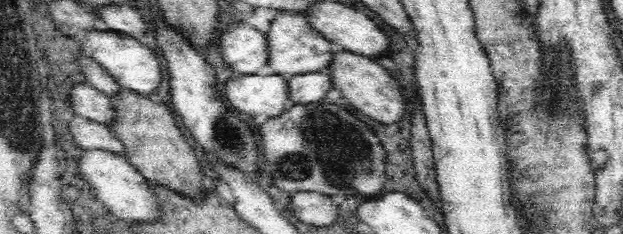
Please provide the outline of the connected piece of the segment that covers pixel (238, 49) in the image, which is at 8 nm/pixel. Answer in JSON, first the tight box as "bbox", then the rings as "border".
{"bbox":[219,17,267,77],"border":[[[244,17],[236,27],[219,33],[222,60],[231,69],[231,77],[253,75],[267,65],[267,38],[265,33],[253,29]]]}

